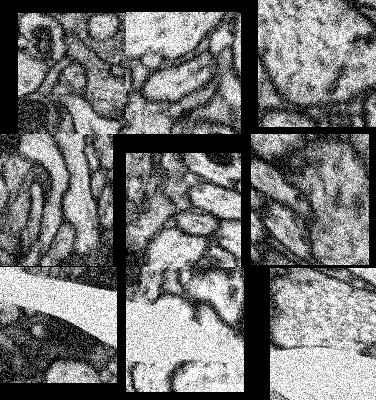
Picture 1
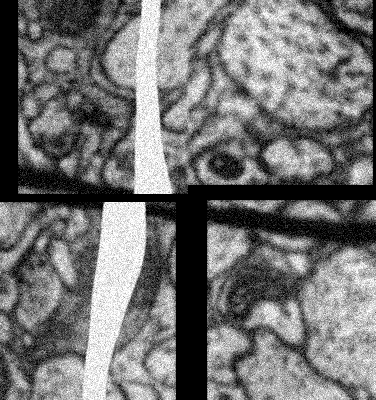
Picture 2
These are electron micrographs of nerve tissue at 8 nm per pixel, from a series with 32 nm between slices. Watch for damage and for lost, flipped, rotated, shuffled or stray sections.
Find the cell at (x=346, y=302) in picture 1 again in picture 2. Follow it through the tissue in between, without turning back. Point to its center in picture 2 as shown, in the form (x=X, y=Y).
(x=363, y=327)

